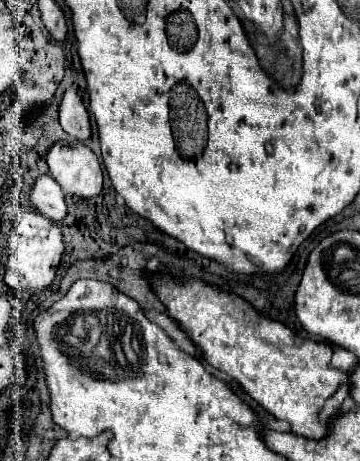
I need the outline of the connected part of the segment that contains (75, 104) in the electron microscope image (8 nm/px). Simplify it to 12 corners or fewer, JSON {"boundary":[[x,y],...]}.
{"boundary":[[69,88],[61,100],[61,128],[75,140],[91,136],[89,112]]}

